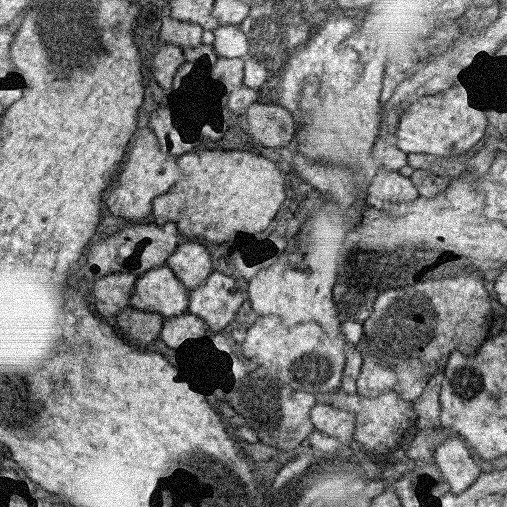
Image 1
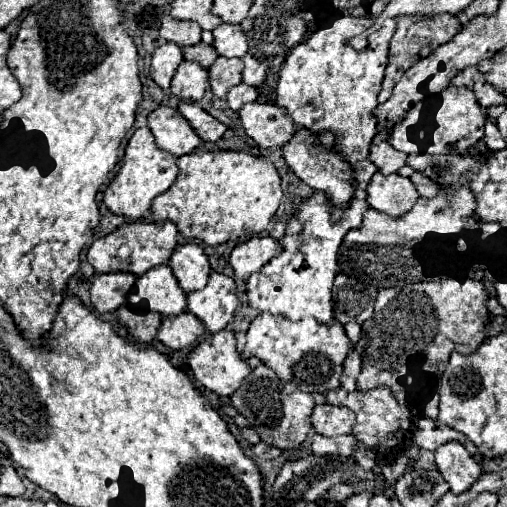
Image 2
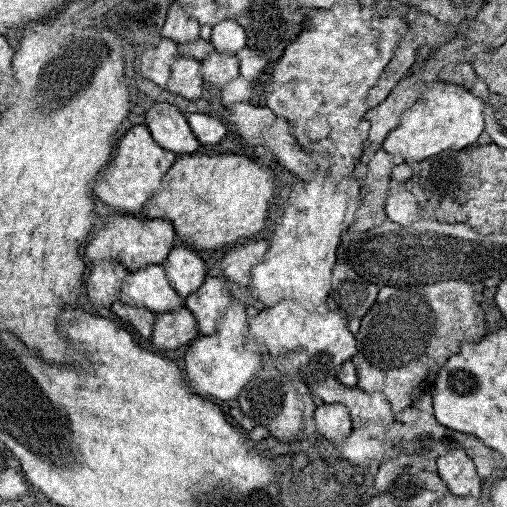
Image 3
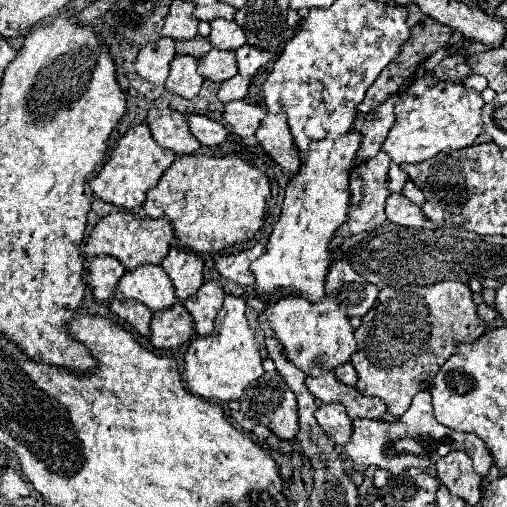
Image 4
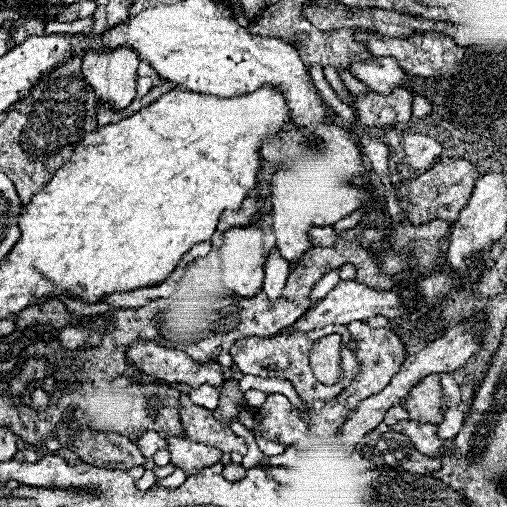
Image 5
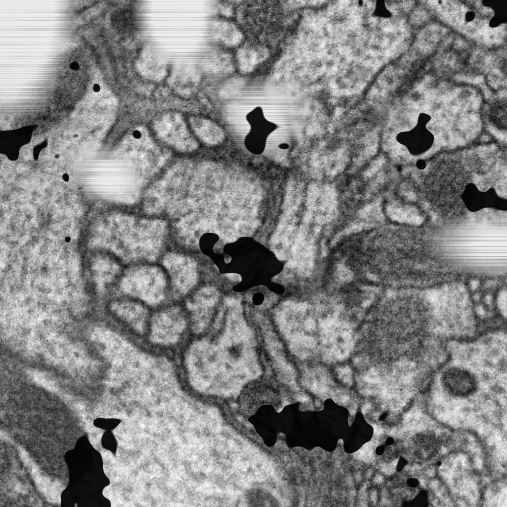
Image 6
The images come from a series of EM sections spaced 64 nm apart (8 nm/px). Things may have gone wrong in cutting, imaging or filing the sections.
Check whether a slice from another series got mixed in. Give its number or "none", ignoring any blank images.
5

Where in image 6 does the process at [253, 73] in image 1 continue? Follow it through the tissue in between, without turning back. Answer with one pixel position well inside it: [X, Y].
[250, 56]

